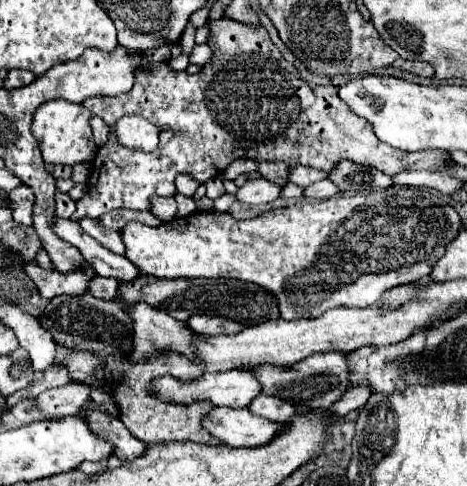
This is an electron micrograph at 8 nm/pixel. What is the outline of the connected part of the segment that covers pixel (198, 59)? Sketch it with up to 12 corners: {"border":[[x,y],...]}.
{"border":[[196,45],[190,63],[204,65],[210,59],[210,47]]}

